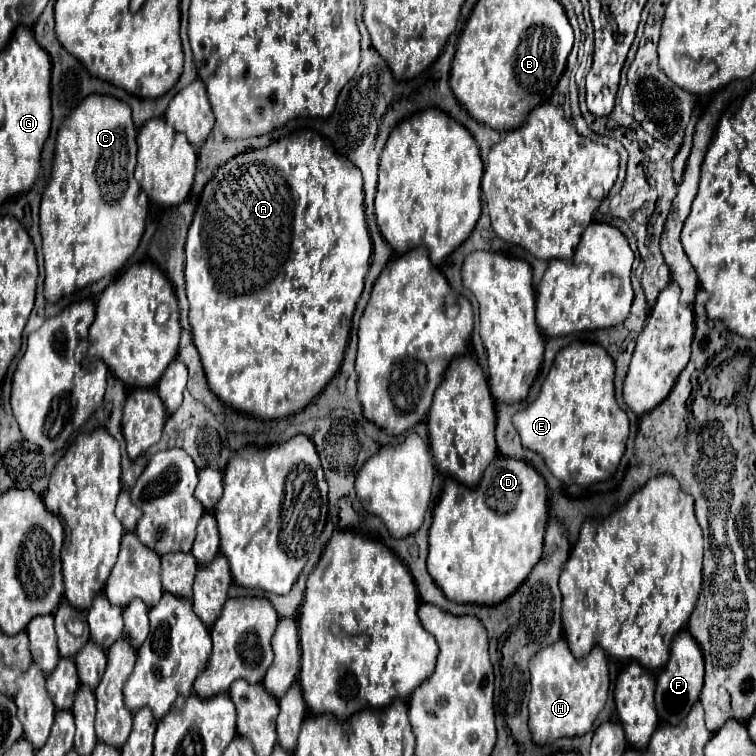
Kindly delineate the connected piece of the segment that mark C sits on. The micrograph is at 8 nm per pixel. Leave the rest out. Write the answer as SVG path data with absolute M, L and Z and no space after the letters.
M92 94L88 100L82 100L80 108L76 108L76 112L72 112L72 116L68 116L68 120L60 126L50 178L44 186L40 204L40 232L44 240L42 248L46 270L44 296L48 302L56 302L60 296L70 294L76 288L84 288L106 274L118 272L138 248L148 214L148 196L132 176L138 152L136 136L138 130L132 122L130 106L114 96L100 94Z

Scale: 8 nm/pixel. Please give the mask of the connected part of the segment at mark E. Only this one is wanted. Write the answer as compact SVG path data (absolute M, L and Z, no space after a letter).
M576 342L560 350L538 398L512 418L524 448L538 452L564 484L588 486L606 480L620 464L628 416L614 400L614 362L600 344Z

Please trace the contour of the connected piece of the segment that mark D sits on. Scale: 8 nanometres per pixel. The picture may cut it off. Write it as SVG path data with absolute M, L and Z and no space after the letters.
M496 456L476 488L468 488L454 478L444 482L440 500L432 512L432 526L428 534L428 574L452 602L486 606L498 604L516 592L516 588L526 580L534 564L540 560L546 522L548 490L544 478L530 464L524 464L524 460Z

